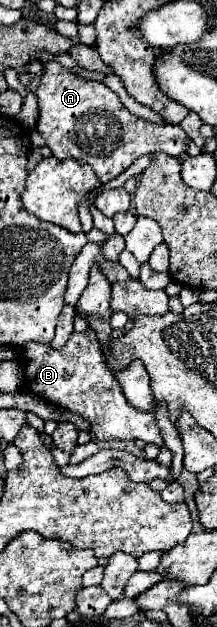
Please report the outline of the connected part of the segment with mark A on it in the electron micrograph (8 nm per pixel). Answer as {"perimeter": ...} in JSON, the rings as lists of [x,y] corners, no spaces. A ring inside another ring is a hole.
{"perimeter":[[[54,60],[44,64],[36,96],[36,128],[52,150],[52,156],[58,160],[74,158],[80,164],[90,164],[102,184],[126,172],[144,154],[162,150],[170,156],[182,156],[186,152],[184,144],[190,140],[180,126],[158,126],[130,114],[106,84],[82,78]]]}

